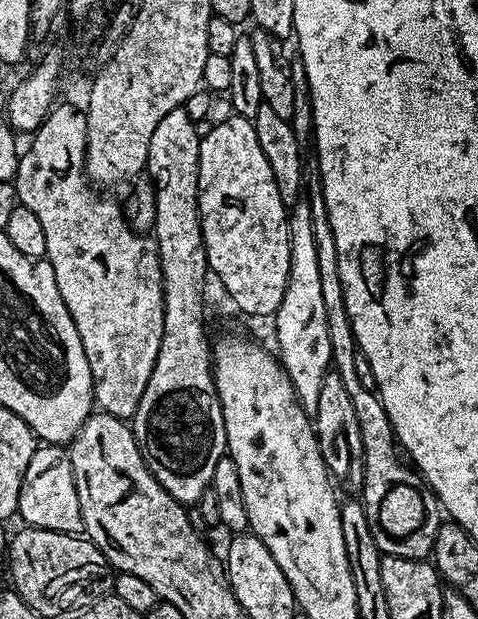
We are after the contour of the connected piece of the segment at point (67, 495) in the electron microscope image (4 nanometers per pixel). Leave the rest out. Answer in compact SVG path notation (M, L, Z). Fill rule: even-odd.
M43 444L36 447L33 458L29 458L29 470L25 470L25 478L21 482L21 498L19 499L18 519L23 519L24 525L58 532L79 534L83 532L83 515L81 502L77 498L77 486L73 478L71 453L66 447L58 444Z

